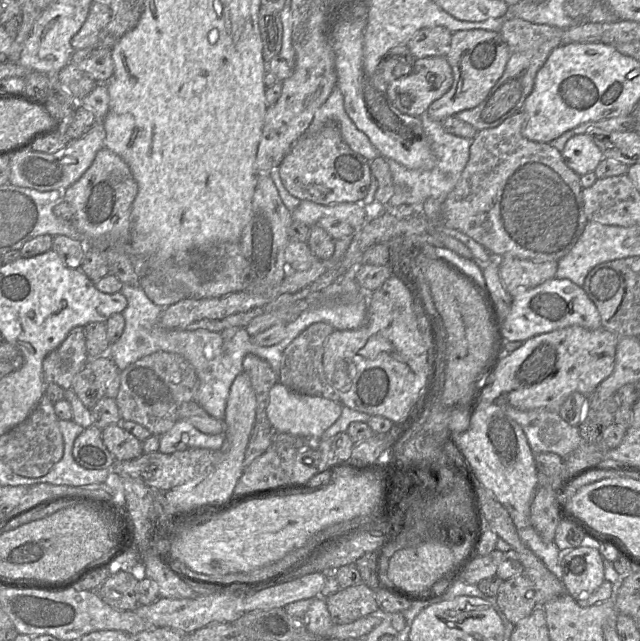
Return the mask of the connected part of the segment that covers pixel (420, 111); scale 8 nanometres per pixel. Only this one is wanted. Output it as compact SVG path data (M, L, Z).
M445 57L416 59L409 74L387 84L387 95L401 113L420 117L426 114L432 103L450 90L452 84L452 69Z

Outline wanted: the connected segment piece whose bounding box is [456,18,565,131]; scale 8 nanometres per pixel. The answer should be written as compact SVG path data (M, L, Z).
M520 18L505 21L500 35L509 48L510 57L502 77L477 107L464 110L456 117L481 131L495 128L517 112L523 111L525 100L533 90L537 73L551 52L563 44L564 30L545 24L532 24Z

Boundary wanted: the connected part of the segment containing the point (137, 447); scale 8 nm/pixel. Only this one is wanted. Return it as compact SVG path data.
M118 424L102 429L102 439L116 461L132 460L143 454L142 442Z

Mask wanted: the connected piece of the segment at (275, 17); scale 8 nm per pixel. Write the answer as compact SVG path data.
M261 6L258 13L258 26L263 43L263 60L267 64L279 54L282 47L283 26L280 14Z

